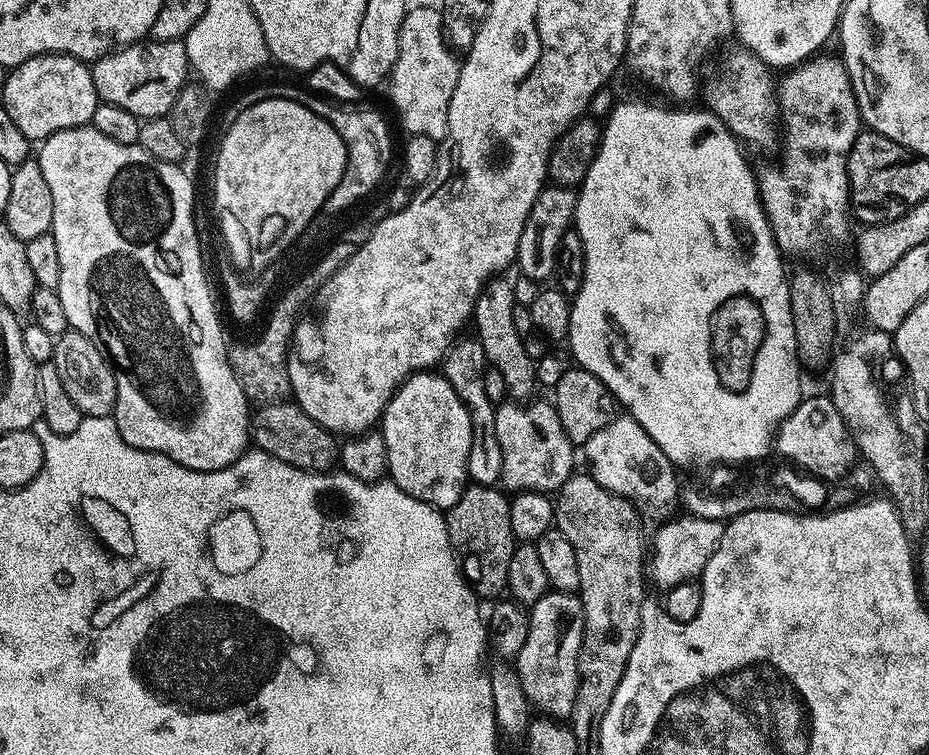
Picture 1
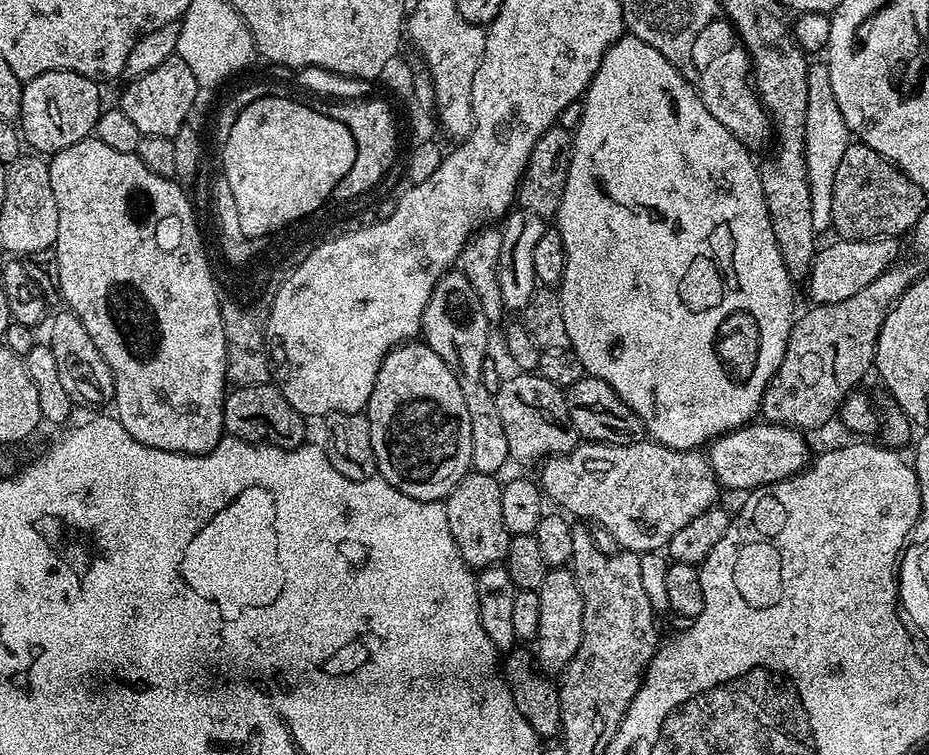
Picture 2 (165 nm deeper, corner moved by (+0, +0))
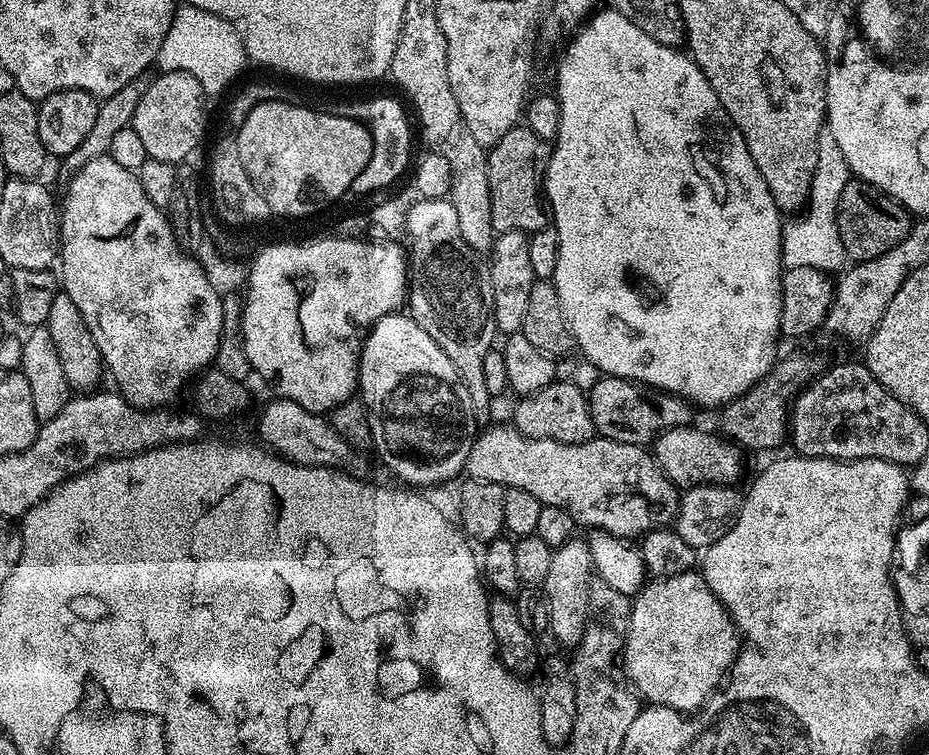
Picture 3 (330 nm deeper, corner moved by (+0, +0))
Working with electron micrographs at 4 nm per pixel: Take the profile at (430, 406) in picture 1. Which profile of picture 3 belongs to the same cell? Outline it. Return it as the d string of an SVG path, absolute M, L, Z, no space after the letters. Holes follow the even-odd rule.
M400 315L383 316L368 329L364 343L360 345L358 396L368 410L371 447L376 448L381 462L398 479L405 480L408 483L405 485L440 484L464 472L464 463L474 439L474 409L466 386L462 386L462 378L458 378L458 370L454 370L454 362L446 358L434 338L430 338L411 315Z

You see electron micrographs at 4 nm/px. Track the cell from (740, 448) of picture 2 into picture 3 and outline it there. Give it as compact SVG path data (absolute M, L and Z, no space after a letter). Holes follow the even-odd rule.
M678 426L660 433L654 441L656 464L677 486L691 486L693 484L731 485L736 482L740 476L740 471L744 468L745 453L740 445L732 443L727 438L721 438L719 435L716 437L712 432L703 432L702 429L696 427Z

